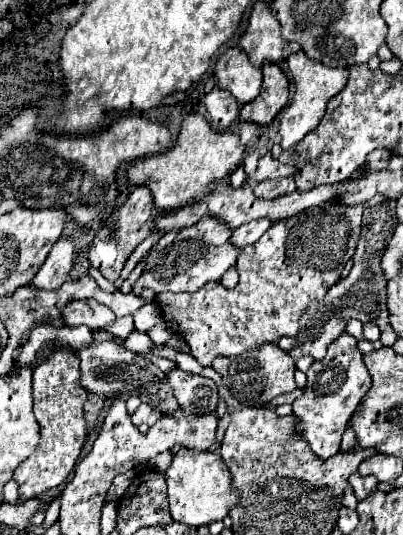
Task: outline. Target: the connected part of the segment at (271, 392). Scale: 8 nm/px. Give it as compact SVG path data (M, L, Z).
M262 343L254 349L248 349L246 353L238 355L230 363L230 375L228 375L228 389L236 401L248 407L258 407L282 393L290 393L296 389L294 383L294 359L282 351L278 345L272 343Z

